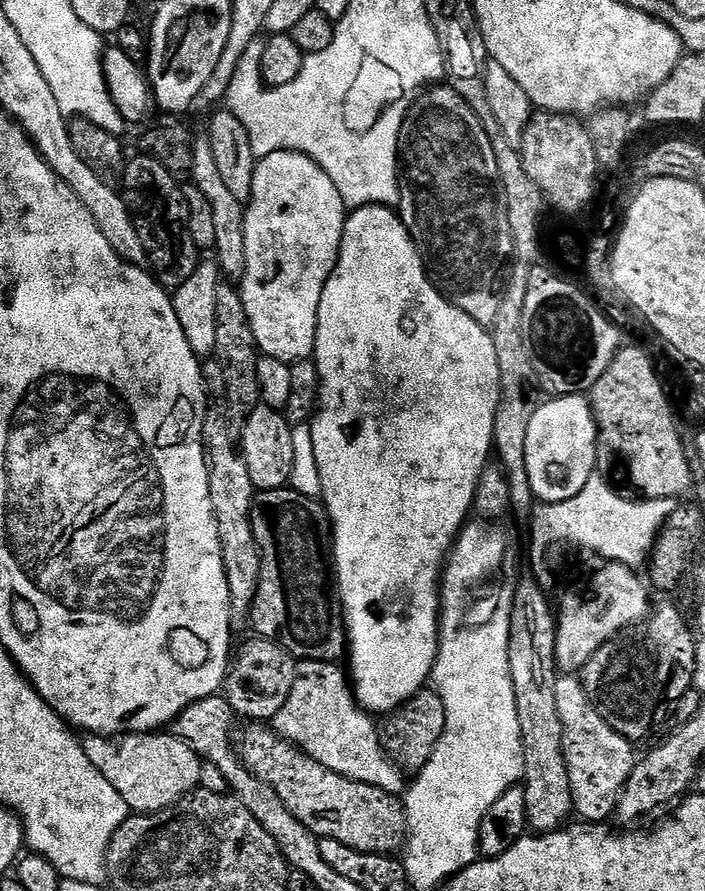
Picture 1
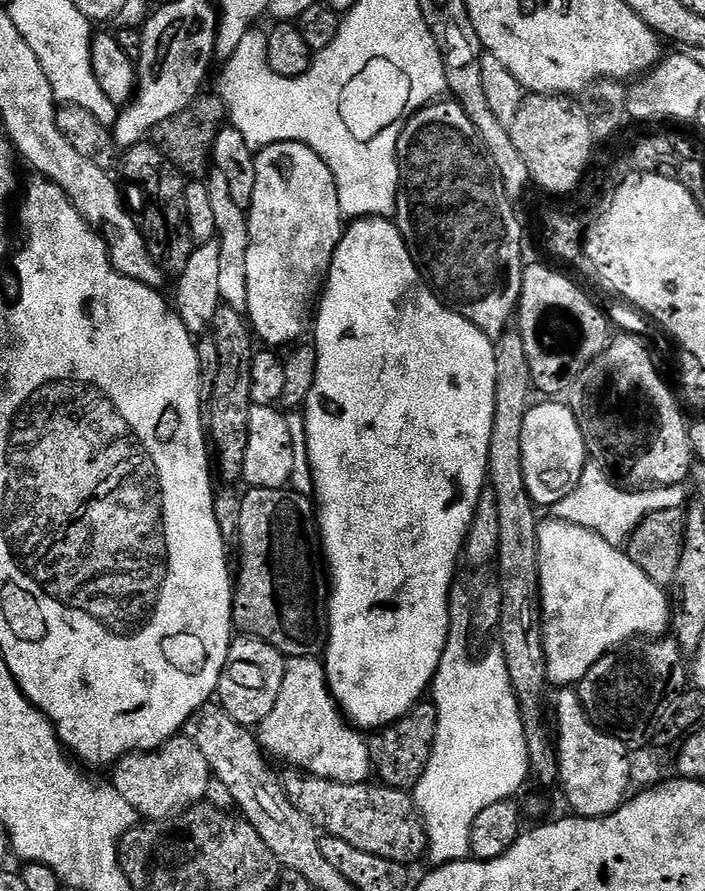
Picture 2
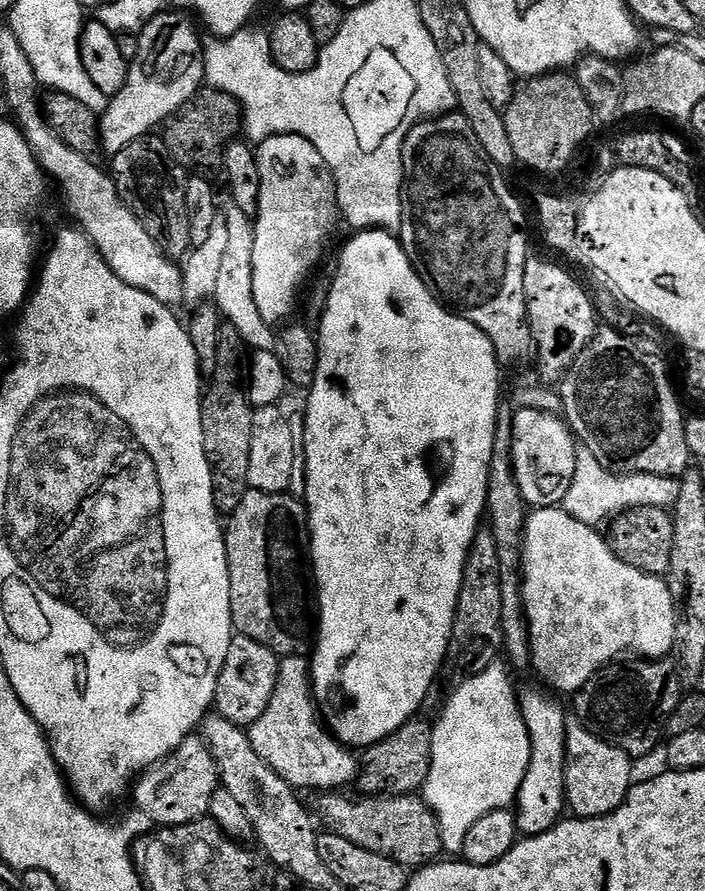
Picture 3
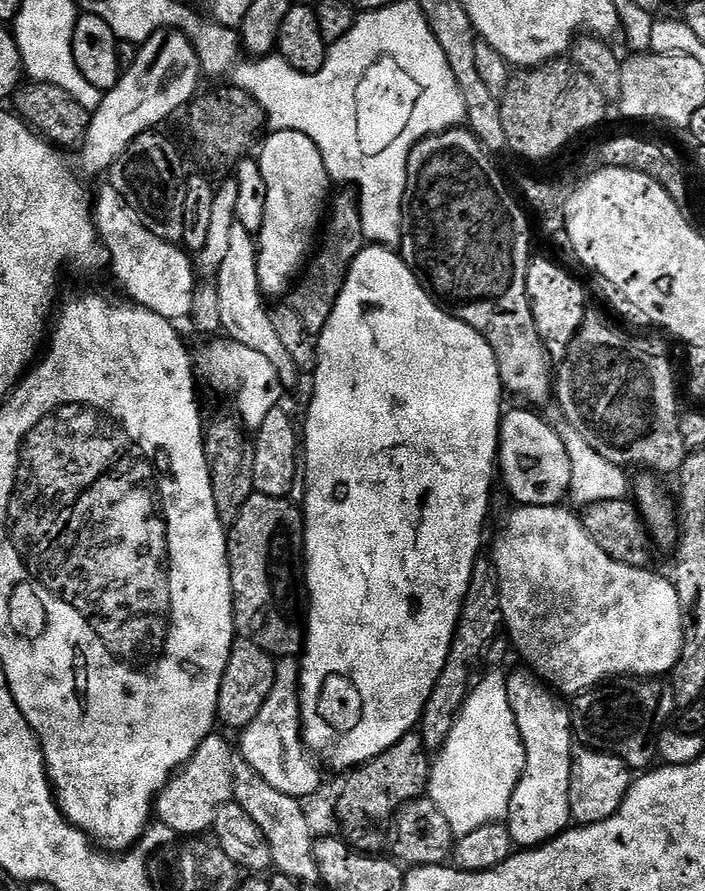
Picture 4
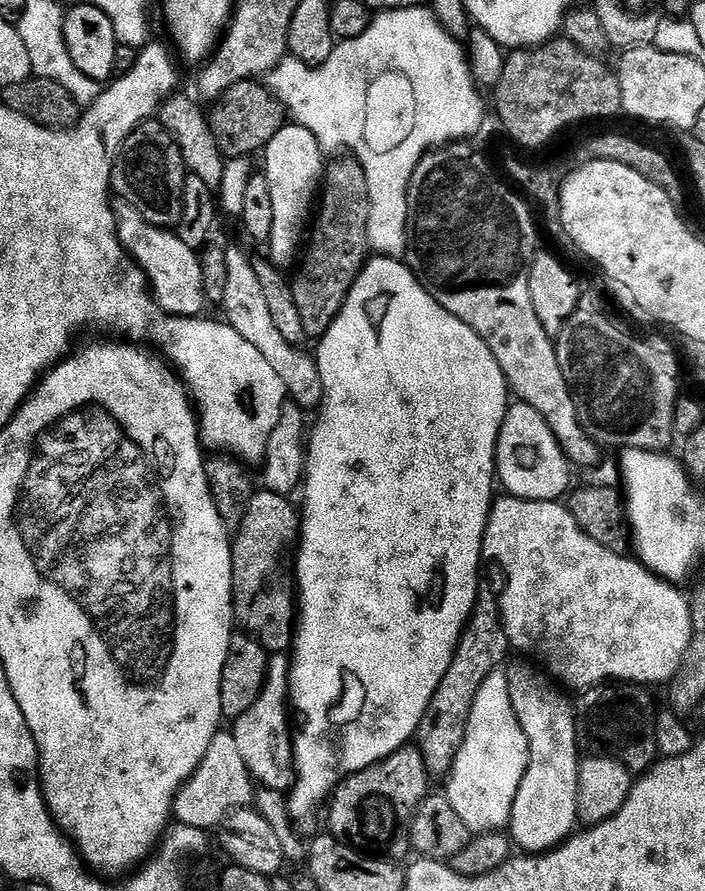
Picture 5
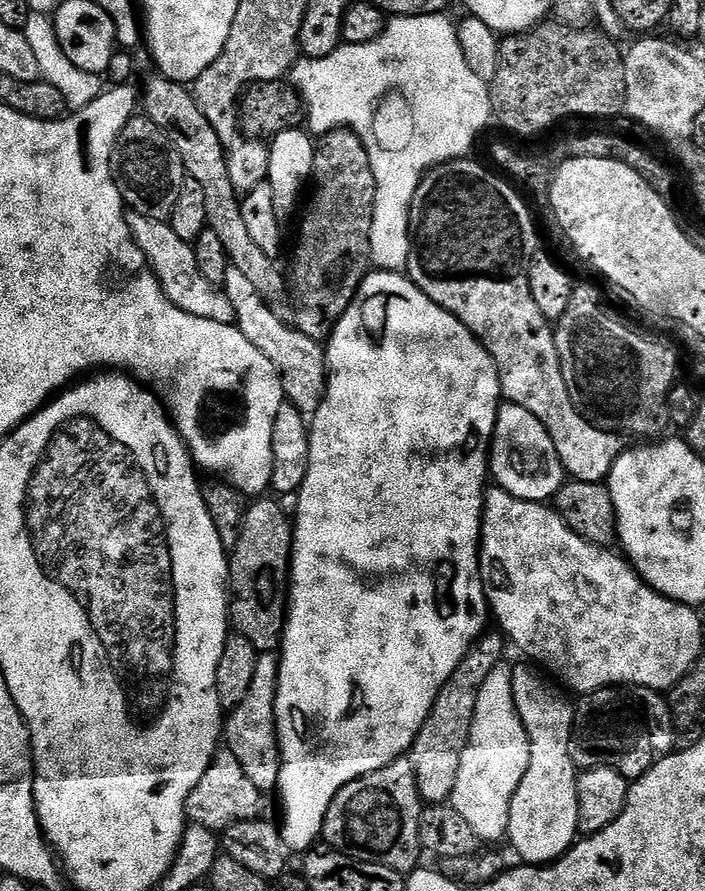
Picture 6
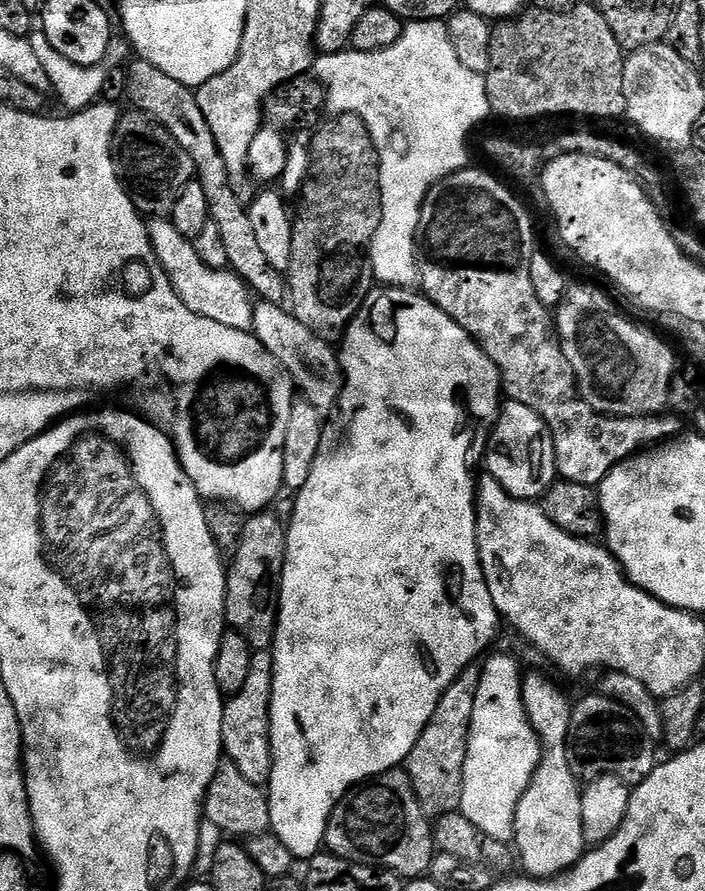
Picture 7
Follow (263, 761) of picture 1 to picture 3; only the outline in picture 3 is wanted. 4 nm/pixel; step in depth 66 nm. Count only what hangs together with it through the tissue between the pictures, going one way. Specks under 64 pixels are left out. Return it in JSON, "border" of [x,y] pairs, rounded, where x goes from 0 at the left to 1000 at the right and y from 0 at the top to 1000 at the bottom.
{"border":[[[471,889],[458,893],[454,900],[454,914],[460,927],[494,945],[542,958],[580,976],[594,976],[626,964],[630,946],[624,935],[621,918],[613,912],[613,906],[590,891],[540,891],[529,895],[509,895],[502,898]]]}

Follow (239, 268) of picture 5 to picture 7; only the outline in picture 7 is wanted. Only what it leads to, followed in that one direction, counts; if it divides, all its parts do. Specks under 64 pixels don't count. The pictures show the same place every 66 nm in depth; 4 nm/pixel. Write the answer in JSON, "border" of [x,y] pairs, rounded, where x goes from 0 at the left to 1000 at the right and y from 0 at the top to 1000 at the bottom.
{"border":[[[373,339],[365,340],[357,347],[356,371],[369,380],[374,392],[394,405],[430,448],[455,460],[470,459],[475,455],[482,446],[485,419],[478,392],[467,383],[451,379],[445,370],[434,370],[434,366],[428,366],[428,361],[423,361],[423,357],[399,342]]]}

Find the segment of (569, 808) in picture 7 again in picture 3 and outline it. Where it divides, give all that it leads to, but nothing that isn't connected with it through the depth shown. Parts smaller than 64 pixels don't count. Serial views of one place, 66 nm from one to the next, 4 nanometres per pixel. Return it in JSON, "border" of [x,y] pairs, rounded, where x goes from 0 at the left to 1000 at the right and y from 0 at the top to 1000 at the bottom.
{"border":[[[749,772],[745,777],[739,776],[735,781],[738,800],[752,824],[755,843],[752,860],[740,873],[738,890],[732,892],[729,903],[732,928],[743,938],[762,938],[780,932],[787,925],[794,924],[803,911],[800,861],[803,860],[803,819],[809,808],[807,805],[800,805],[800,795],[787,786],[790,782],[782,776],[766,772]]]}

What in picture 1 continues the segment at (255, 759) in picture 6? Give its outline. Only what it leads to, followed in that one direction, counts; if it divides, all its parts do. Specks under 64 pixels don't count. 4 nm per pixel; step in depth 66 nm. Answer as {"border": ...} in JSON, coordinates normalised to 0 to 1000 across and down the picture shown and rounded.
{"border":[[[427,741],[420,747],[420,764],[411,774],[411,783],[406,783],[406,792],[394,797],[394,801],[383,809],[393,826],[418,835],[443,852],[457,860],[465,861],[474,869],[485,870],[509,879],[522,879],[557,891],[574,888],[574,868],[557,857],[556,852],[545,844],[539,835],[536,813],[523,800],[511,793],[505,778],[499,776],[495,760],[481,744],[464,745],[455,741]]]}

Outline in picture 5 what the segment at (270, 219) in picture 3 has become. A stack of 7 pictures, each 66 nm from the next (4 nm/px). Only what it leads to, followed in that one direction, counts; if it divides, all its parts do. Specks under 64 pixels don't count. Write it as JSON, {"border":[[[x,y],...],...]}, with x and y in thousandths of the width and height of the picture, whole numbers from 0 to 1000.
{"border":[[[409,137],[400,146],[394,146],[394,150],[389,150],[389,155],[372,172],[372,178],[372,196],[383,209],[383,228],[389,236],[383,267],[377,270],[377,287],[391,301],[409,303],[409,300],[413,302],[421,295],[427,286],[428,270],[445,242],[445,230],[450,228],[462,192],[462,172],[454,165],[451,155],[440,150],[440,146],[434,146],[427,139]]]}

